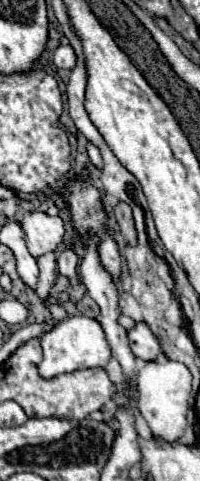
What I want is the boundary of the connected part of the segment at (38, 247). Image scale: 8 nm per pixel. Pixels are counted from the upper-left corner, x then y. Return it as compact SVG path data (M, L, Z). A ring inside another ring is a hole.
M42 211L24 213L20 227L26 233L26 247L34 257L56 251L64 237L64 221L58 215L48 215Z

